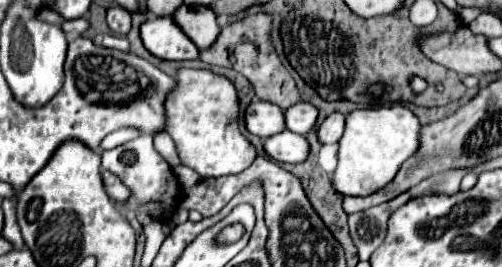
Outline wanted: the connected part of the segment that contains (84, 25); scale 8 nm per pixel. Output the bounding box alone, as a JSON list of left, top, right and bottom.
[62,17,90,35]

